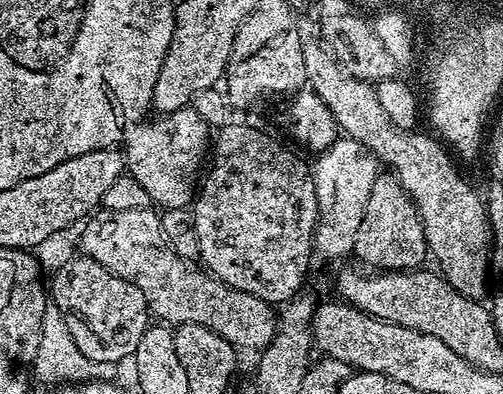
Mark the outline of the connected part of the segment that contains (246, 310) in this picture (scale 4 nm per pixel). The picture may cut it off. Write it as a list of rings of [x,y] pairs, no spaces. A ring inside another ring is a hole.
[[[153,207],[144,210],[102,208],[95,211],[81,228],[82,233],[78,236],[81,255],[92,258],[92,262],[100,262],[104,270],[136,285],[144,294],[151,317],[170,326],[199,324],[211,328],[238,350],[263,350],[272,342],[276,312],[271,304],[259,296],[229,288],[180,259],[162,237],[162,218]]]

